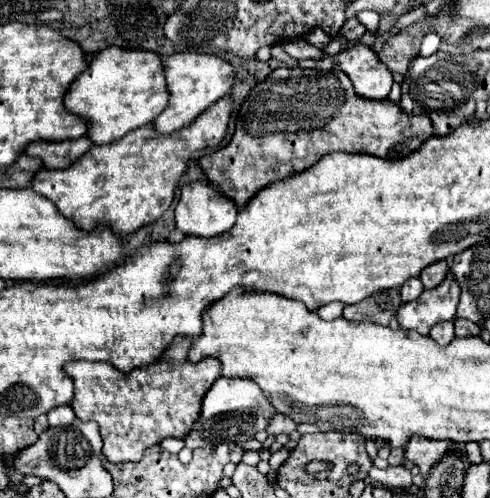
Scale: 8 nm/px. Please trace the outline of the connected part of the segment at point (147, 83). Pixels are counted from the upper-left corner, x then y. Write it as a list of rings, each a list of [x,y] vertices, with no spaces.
[[[108,46],[90,62],[90,68],[72,82],[72,88],[64,96],[64,104],[70,112],[90,122],[88,138],[94,144],[120,140],[124,134],[154,122],[168,106],[168,88],[162,66],[162,58],[156,52]]]

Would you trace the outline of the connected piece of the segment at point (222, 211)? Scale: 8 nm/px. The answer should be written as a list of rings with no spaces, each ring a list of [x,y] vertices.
[[[190,182],[182,186],[176,204],[176,226],[188,236],[218,236],[228,232],[236,222],[238,208],[210,184]]]

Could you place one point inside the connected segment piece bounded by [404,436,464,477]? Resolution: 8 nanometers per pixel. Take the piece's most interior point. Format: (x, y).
(422, 452)

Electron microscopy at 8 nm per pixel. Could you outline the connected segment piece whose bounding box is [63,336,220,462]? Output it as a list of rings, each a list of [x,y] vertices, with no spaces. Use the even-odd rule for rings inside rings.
[[[188,338],[176,340],[164,354],[144,366],[124,374],[106,361],[71,361],[63,367],[74,381],[74,398],[70,402],[80,420],[94,420],[100,426],[104,456],[110,462],[138,462],[146,448],[160,444],[164,438],[184,438],[200,414],[204,392],[220,378],[220,362],[204,358],[196,364],[188,362]]]

